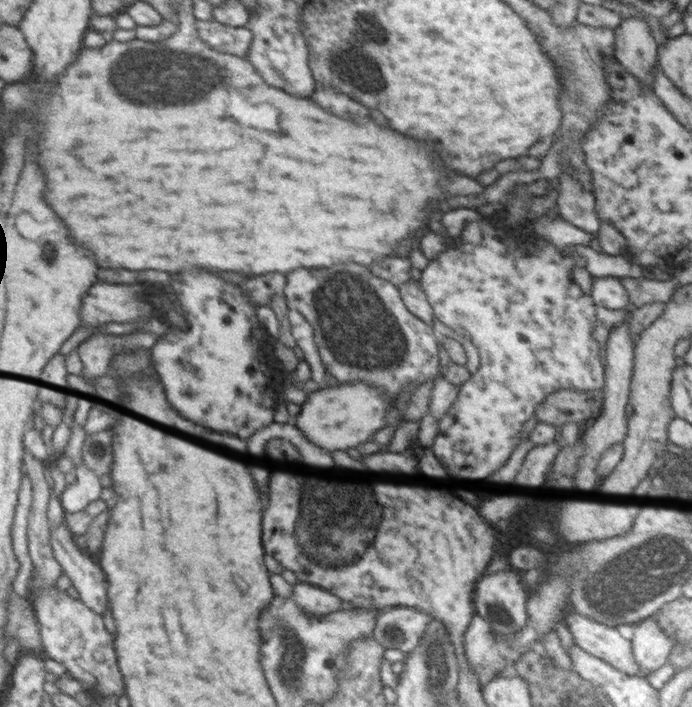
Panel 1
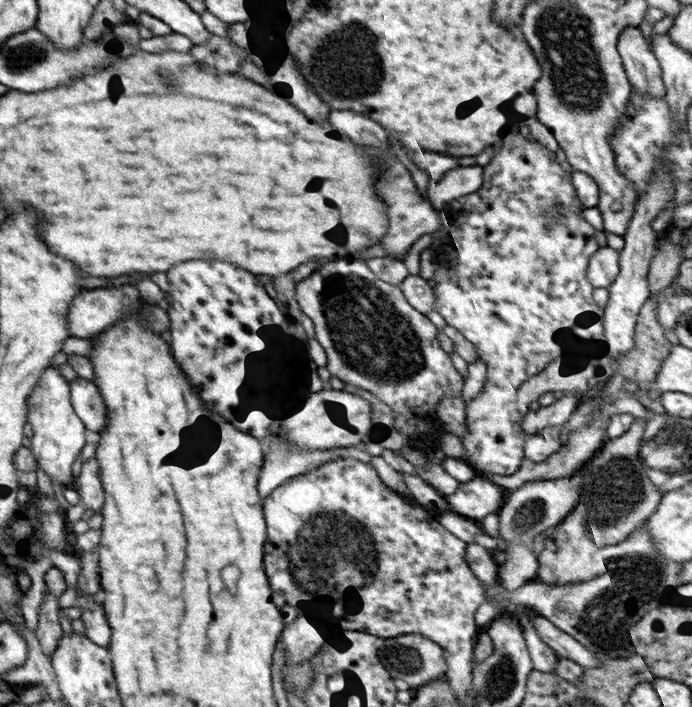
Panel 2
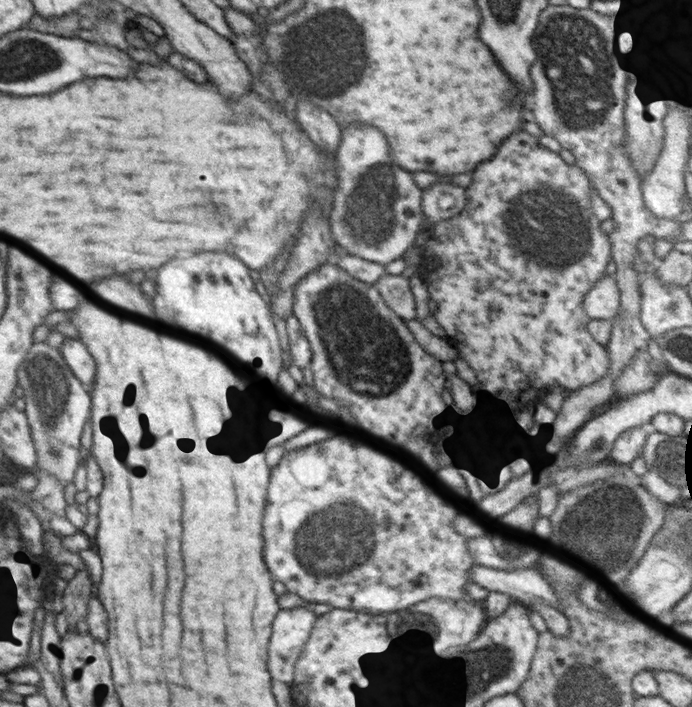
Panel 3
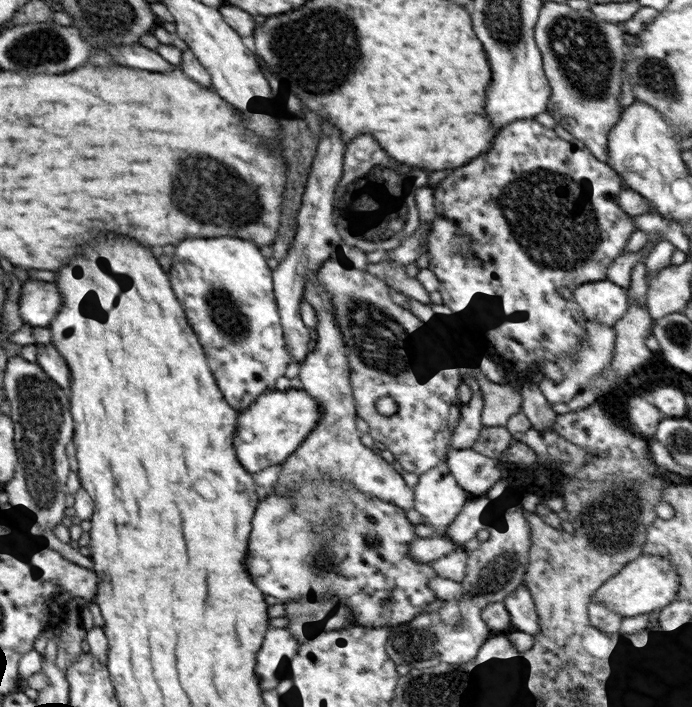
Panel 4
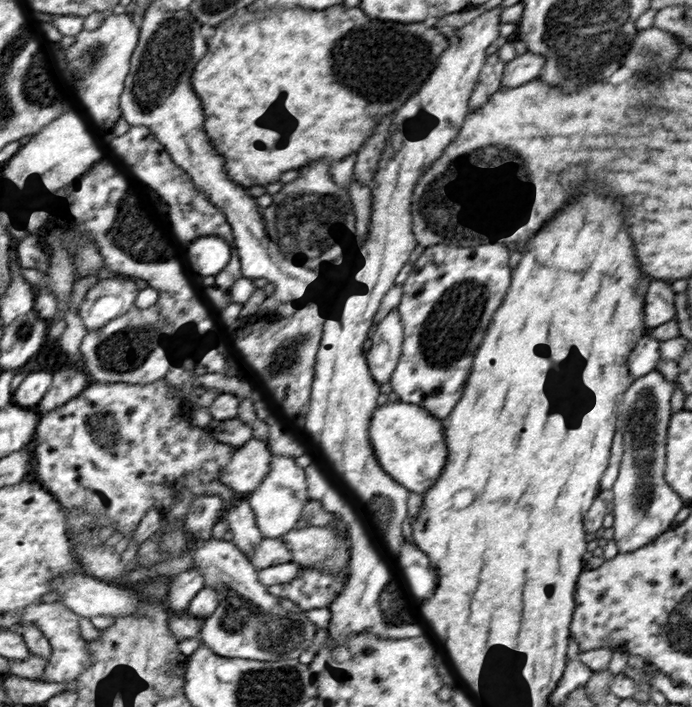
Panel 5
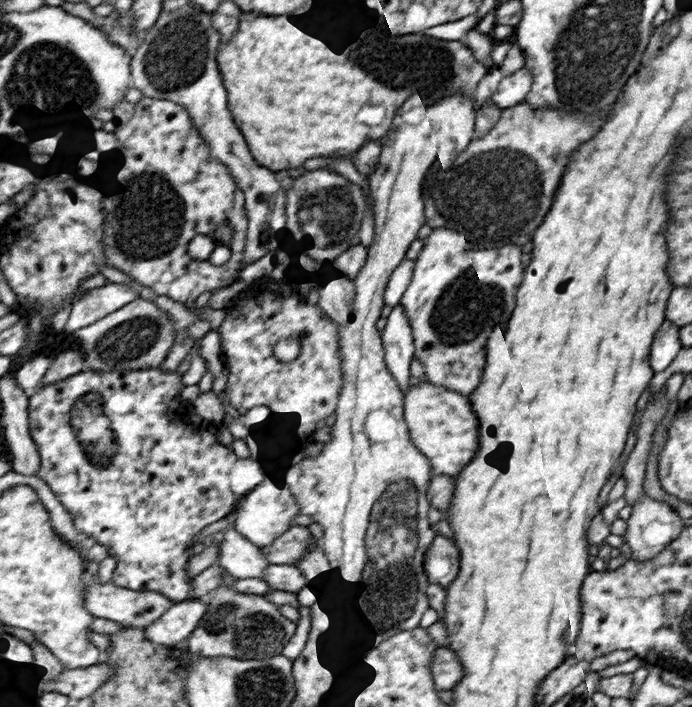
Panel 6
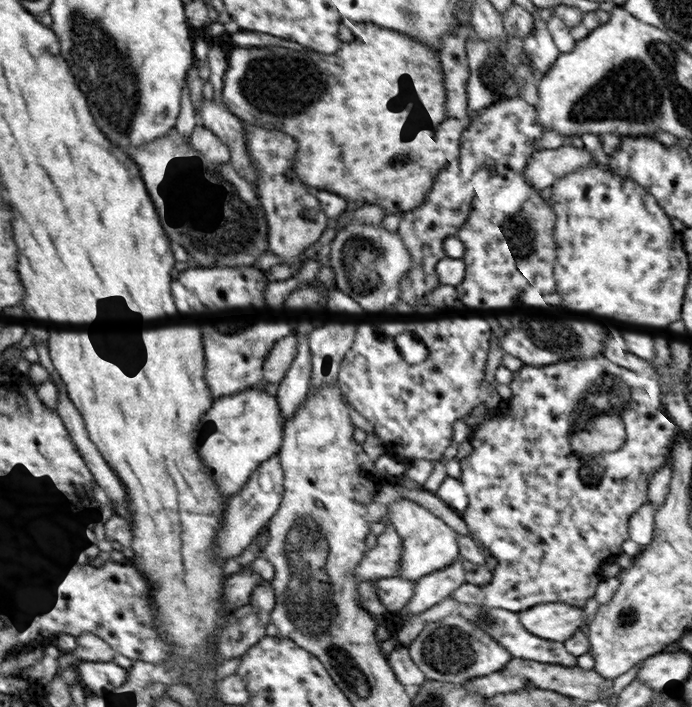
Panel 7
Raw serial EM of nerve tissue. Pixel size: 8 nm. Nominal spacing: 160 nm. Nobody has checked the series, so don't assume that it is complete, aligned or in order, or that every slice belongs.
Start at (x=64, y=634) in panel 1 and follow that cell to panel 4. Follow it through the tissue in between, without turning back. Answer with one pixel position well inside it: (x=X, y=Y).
(x=94, y=706)

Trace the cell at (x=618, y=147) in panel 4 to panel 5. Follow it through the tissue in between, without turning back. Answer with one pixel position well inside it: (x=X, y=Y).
(x=63, y=150)

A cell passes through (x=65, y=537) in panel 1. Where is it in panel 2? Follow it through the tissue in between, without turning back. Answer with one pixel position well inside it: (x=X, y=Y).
(x=97, y=629)

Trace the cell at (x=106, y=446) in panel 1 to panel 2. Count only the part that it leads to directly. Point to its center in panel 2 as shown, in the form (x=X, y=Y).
(x=91, y=488)

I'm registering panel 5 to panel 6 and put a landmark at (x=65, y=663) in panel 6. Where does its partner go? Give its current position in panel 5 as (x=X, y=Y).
(x=75, y=668)

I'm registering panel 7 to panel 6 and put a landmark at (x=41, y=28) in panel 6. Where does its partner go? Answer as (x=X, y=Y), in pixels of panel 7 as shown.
(x=638, y=38)

